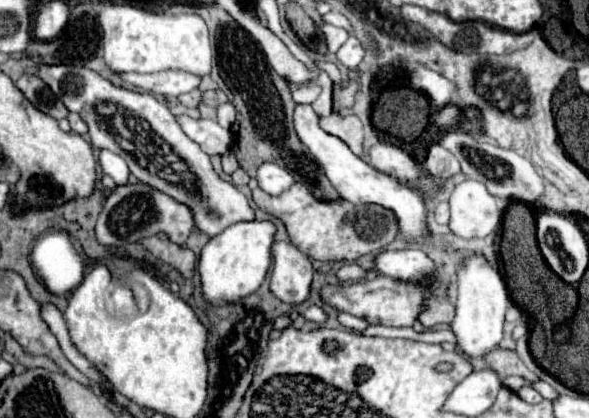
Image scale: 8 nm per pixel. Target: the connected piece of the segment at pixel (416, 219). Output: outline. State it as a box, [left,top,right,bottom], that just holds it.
[295,105,427,239]

